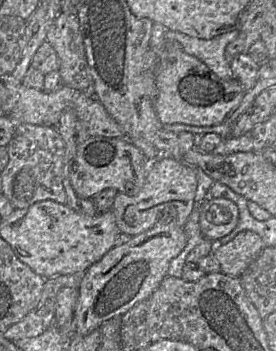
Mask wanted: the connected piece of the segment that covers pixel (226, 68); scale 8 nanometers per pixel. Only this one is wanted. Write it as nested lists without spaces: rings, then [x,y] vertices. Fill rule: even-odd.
[[[236,29],[205,40],[167,30],[165,40],[166,42],[177,43],[186,54],[199,59],[219,78],[232,79],[230,60],[226,55],[226,46],[235,40],[239,33],[240,30]]]

